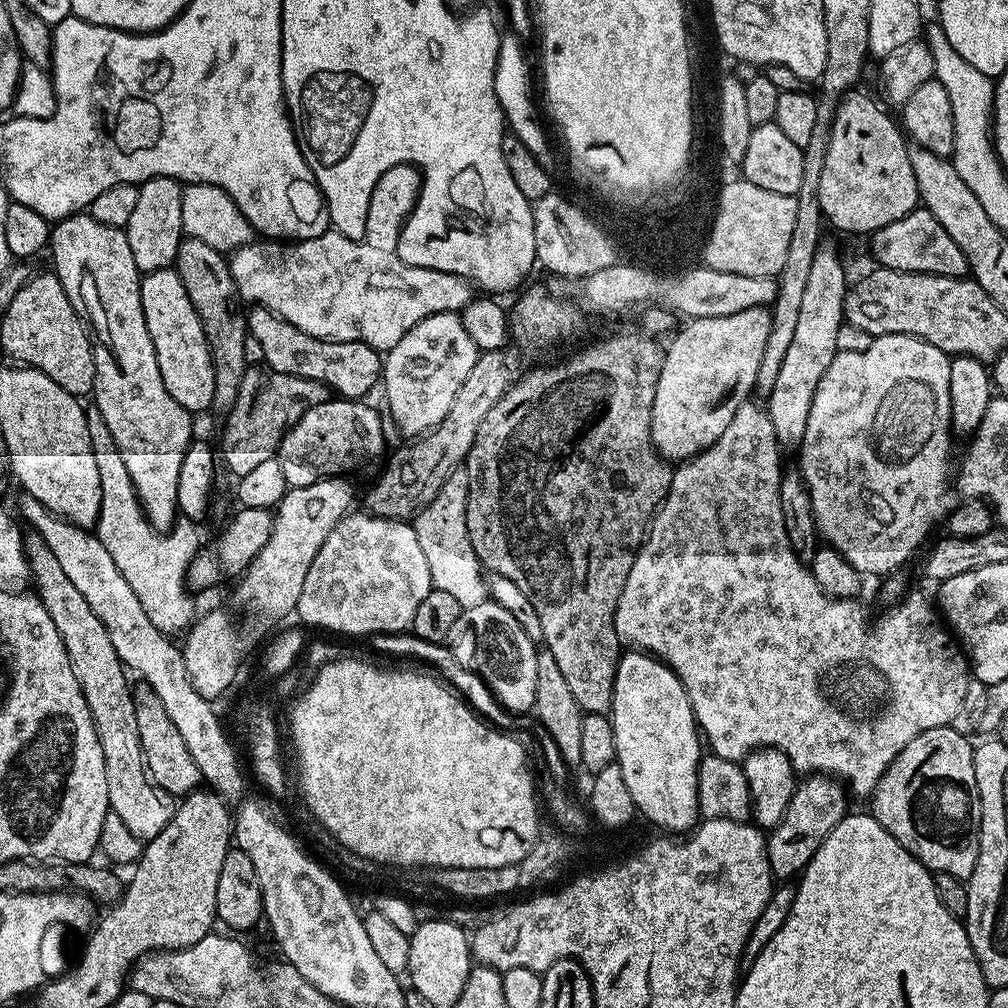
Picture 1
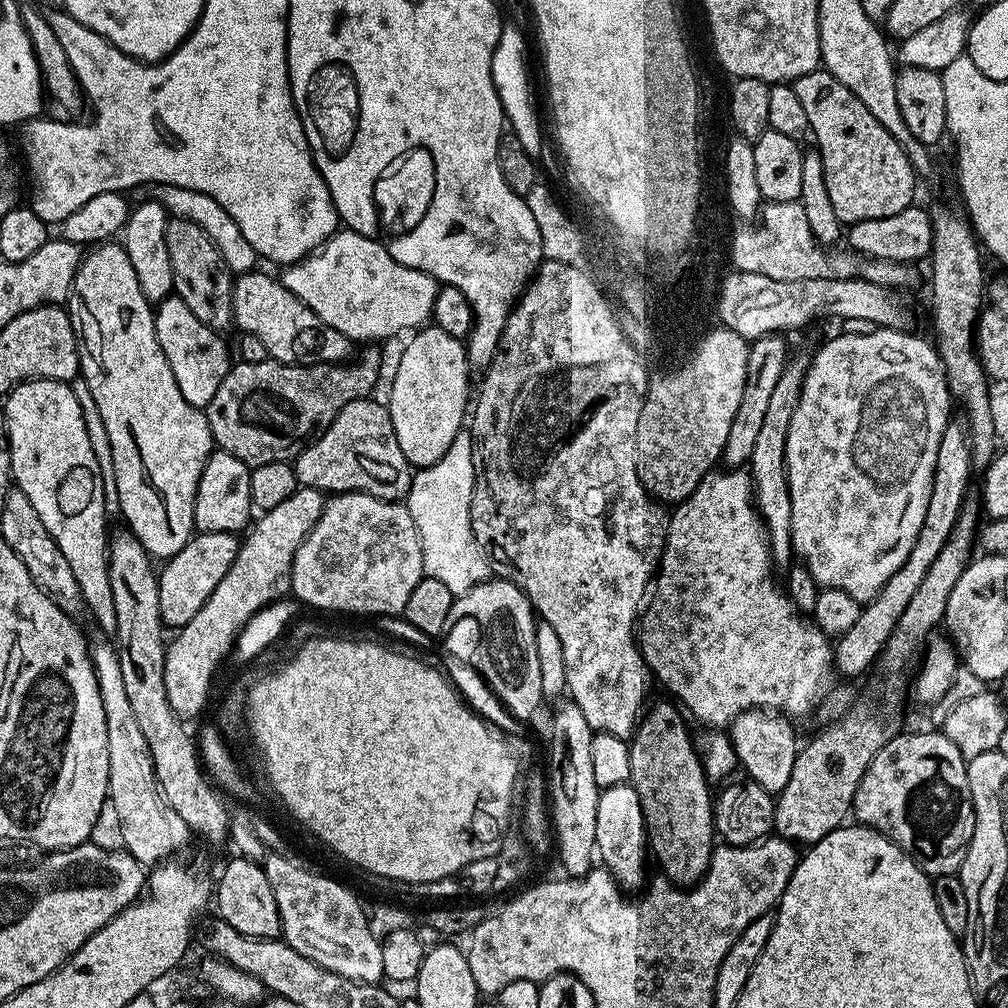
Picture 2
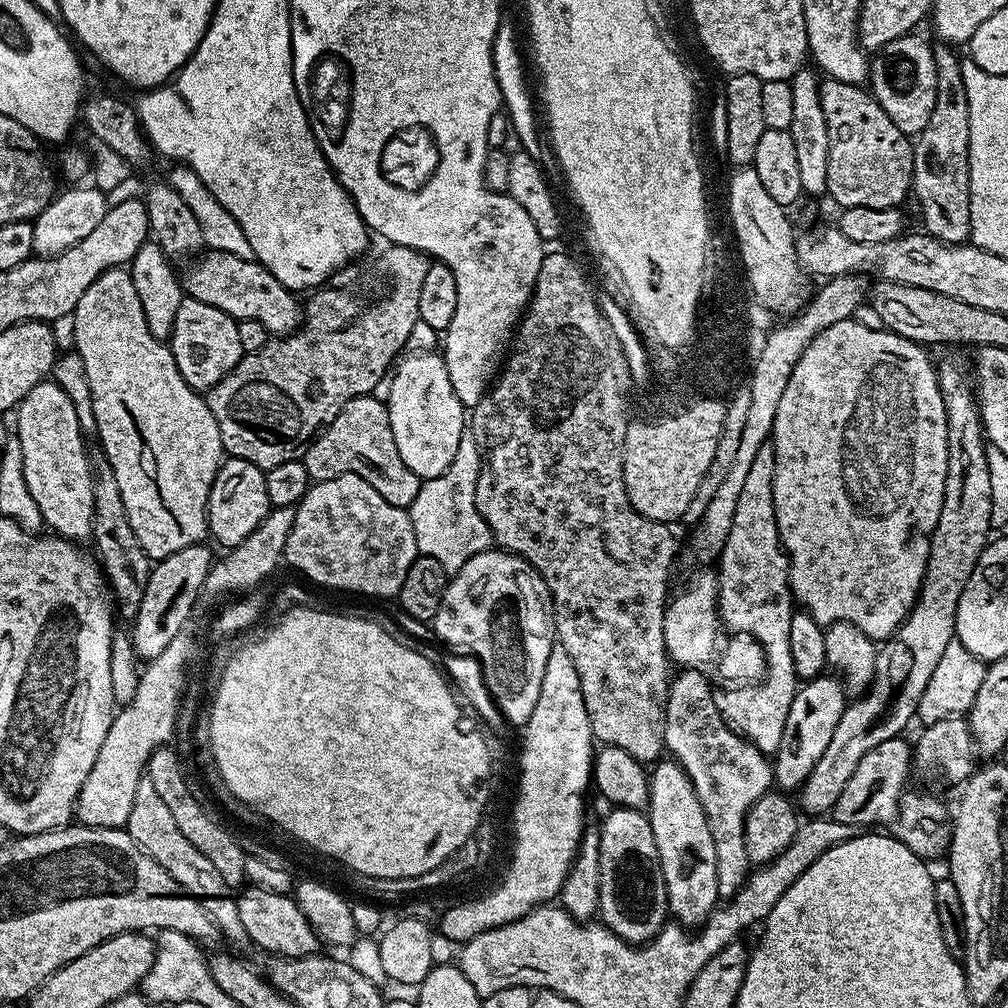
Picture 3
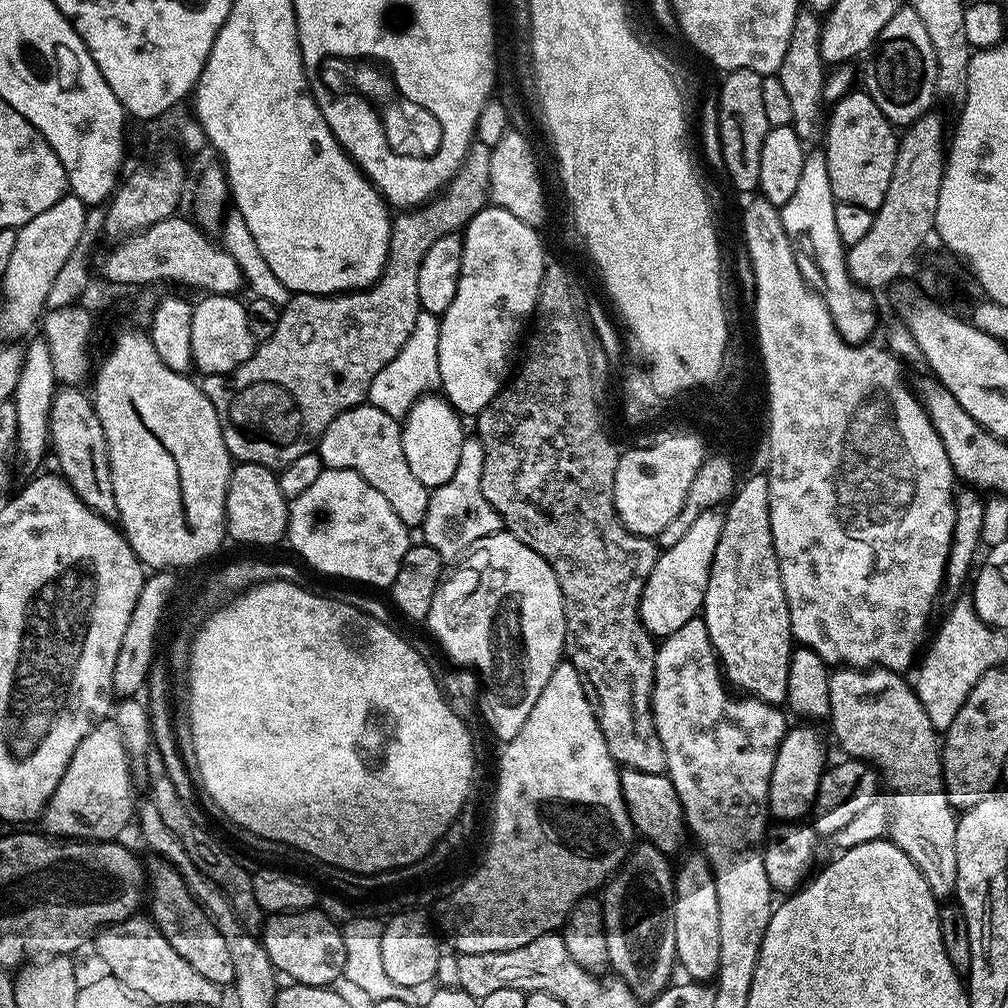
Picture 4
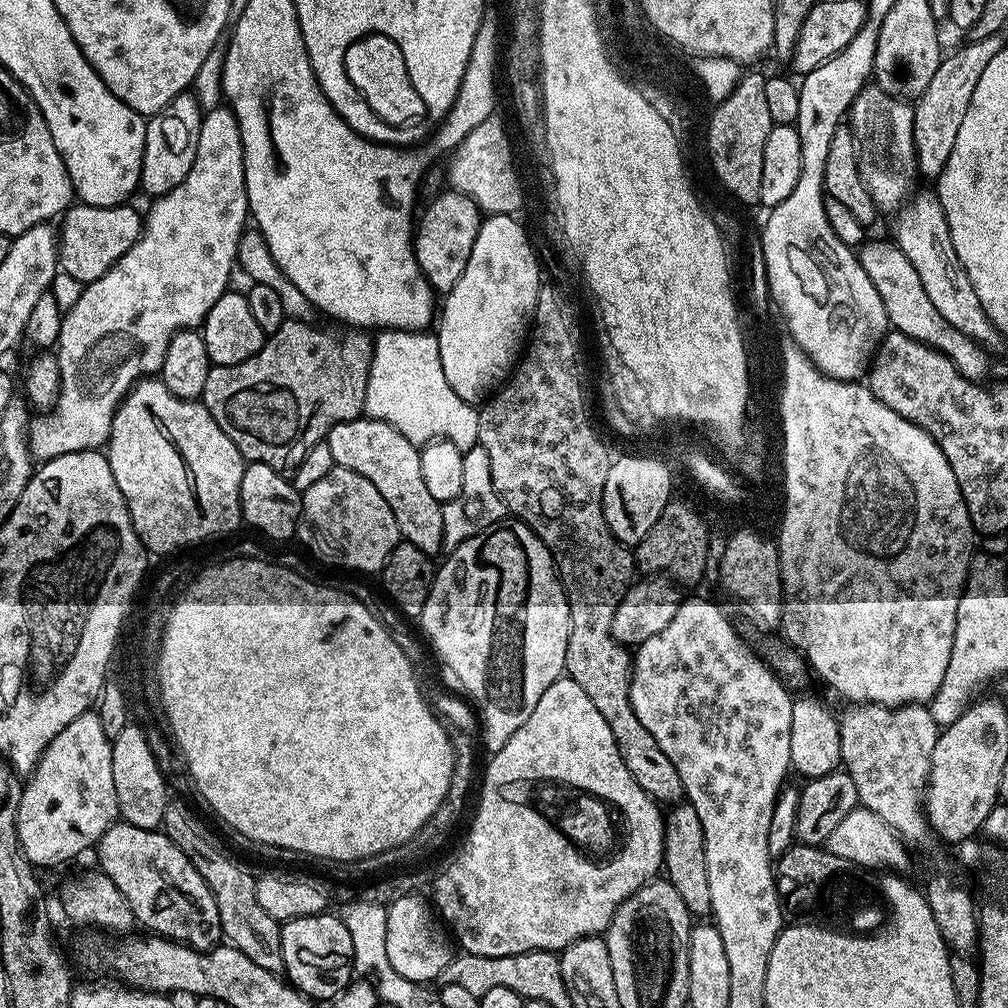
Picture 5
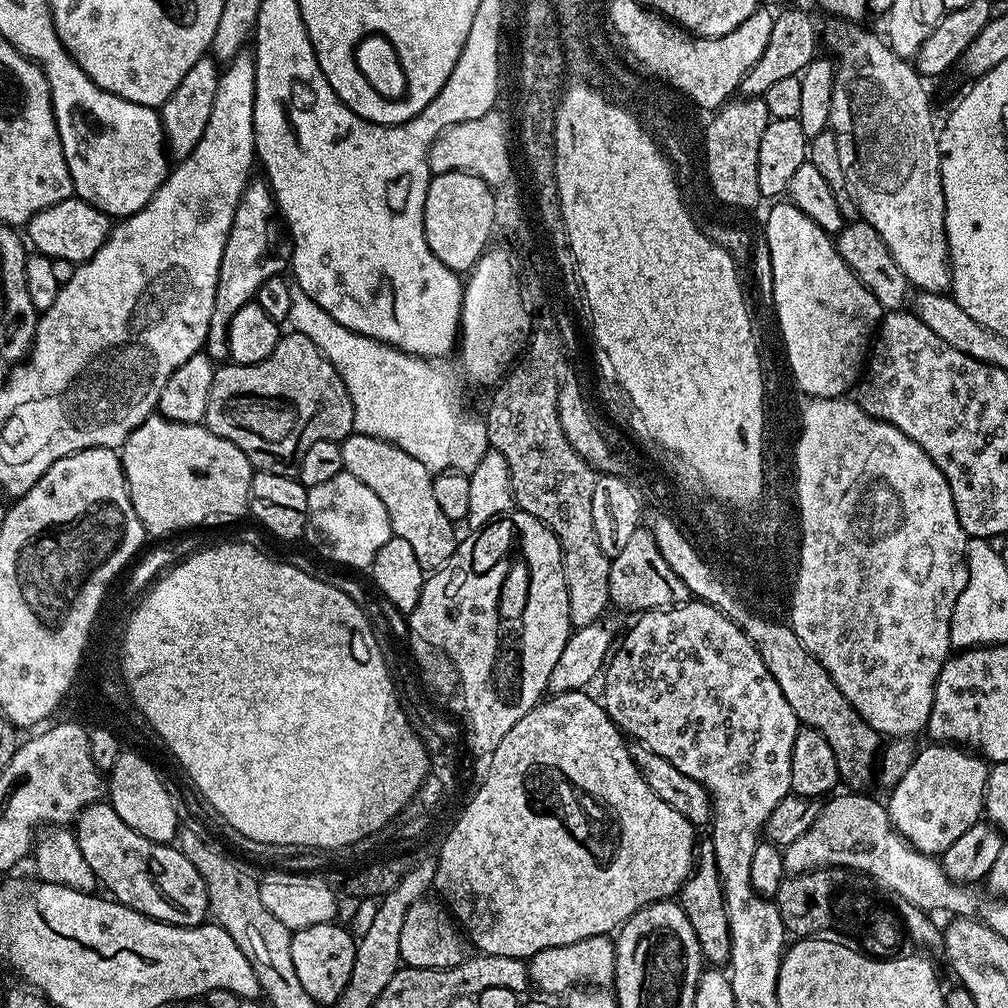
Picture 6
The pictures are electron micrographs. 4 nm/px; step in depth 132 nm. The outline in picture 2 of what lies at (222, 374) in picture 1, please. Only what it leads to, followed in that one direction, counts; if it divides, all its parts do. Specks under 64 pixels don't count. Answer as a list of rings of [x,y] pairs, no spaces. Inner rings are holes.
[[[181,216],[169,219],[166,226],[166,251],[170,253],[170,270],[174,270],[173,293],[190,306],[194,318],[216,332],[227,333],[227,328],[233,327],[234,302],[232,301],[232,286],[234,274],[226,266],[222,254],[206,238],[206,234],[194,222]]]

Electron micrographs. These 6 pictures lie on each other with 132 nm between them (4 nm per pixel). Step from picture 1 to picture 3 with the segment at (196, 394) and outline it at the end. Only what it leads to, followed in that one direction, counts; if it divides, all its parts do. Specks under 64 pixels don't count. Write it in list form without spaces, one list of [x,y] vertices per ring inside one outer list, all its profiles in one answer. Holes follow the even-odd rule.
[[[186,298],[178,306],[174,328],[170,337],[172,357],[182,378],[197,390],[213,388],[244,355],[242,341],[238,338],[238,322],[230,314],[218,310],[218,306],[206,306],[206,302]]]

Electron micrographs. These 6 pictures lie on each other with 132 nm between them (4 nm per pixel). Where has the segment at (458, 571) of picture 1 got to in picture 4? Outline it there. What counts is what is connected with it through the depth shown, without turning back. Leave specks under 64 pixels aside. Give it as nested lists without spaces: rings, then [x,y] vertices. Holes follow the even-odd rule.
[[[465,438],[462,442],[462,454],[458,458],[458,467],[454,470],[450,482],[431,489],[426,518],[422,525],[422,540],[434,550],[438,550],[438,554],[446,562],[463,556],[474,542],[501,531],[500,516],[482,494],[483,469],[482,442],[478,438]]]

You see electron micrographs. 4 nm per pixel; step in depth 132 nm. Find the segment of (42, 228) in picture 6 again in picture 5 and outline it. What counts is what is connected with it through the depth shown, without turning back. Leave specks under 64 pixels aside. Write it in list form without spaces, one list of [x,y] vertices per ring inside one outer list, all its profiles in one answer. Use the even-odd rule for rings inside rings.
[[[79,202],[73,203],[67,212],[63,213],[58,224],[58,268],[59,271],[70,274],[81,284],[89,284],[106,270],[110,270],[138,242],[142,227],[141,213],[131,208],[131,203],[125,202],[118,206],[90,206]]]

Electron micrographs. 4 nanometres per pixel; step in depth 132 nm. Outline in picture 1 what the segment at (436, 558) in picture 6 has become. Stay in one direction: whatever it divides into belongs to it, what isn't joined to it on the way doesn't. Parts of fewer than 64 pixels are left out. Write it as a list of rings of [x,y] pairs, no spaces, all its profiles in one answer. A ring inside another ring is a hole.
[[[329,398],[298,418],[295,426],[282,438],[278,453],[282,474],[286,474],[289,488],[310,486],[327,476],[352,474],[348,472],[354,471],[359,464],[385,455],[384,424],[379,414],[364,403],[368,402],[363,399]]]

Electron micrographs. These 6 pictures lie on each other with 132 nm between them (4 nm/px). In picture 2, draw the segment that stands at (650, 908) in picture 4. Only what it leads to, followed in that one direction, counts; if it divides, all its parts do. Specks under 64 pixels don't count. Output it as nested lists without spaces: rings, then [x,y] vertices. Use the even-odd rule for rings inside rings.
[[[631,782],[619,784],[601,791],[598,798],[596,850],[599,863],[608,869],[608,873],[612,875],[614,882],[621,890],[628,894],[636,894],[645,887],[646,881],[649,879],[650,845],[648,843],[648,827],[644,825],[642,802],[638,798],[635,784]]]

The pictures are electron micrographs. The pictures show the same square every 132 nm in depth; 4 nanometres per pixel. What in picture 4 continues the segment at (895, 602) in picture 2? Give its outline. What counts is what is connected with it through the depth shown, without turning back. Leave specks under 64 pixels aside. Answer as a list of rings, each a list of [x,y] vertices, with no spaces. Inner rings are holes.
[[[789,727],[778,746],[778,758],[774,758],[774,770],[770,774],[768,811],[780,822],[800,822],[811,813],[820,780],[826,771],[823,738],[812,729],[815,727],[800,727],[804,728]]]

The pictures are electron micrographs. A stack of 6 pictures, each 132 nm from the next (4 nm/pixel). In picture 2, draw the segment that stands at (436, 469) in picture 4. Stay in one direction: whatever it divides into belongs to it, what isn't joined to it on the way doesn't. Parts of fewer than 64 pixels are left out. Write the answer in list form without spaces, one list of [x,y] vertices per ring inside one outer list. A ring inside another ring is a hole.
[[[424,326],[413,336],[416,337],[405,346],[404,353],[396,364],[396,373],[392,376],[392,389],[388,392],[386,407],[390,414],[390,422],[394,426],[394,434],[398,438],[398,446],[402,446],[402,454],[406,454],[408,463],[413,469],[417,469],[438,462],[438,458],[442,458],[442,454],[450,450],[450,442],[454,442],[454,438],[465,427],[466,413],[470,408],[470,369],[467,347],[458,338],[446,334],[446,330]]]

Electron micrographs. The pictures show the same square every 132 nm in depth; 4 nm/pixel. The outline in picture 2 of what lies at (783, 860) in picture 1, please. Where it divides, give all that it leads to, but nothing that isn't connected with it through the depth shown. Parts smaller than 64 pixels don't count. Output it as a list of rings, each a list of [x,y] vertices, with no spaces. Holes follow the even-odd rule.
[[[971,502],[965,503],[948,541],[942,546],[938,558],[934,558],[930,570],[926,570],[926,578],[922,578],[922,586],[918,586],[918,594],[914,594],[914,598],[910,598],[906,610],[902,610],[902,618],[898,618],[898,626],[894,626],[894,634],[890,634],[890,638],[884,643],[884,651],[880,653],[879,661],[874,668],[876,681],[872,684],[872,697],[869,700],[858,701],[841,720],[834,721],[825,732],[818,733],[805,748],[803,745],[797,751],[794,758],[794,770],[790,770],[790,782],[786,782],[784,789],[776,796],[775,835],[781,836],[784,840],[790,840],[797,846],[811,846],[849,819],[854,794],[858,790],[858,782],[862,782],[862,774],[866,774],[866,766],[870,766],[874,754],[878,754],[878,750],[882,750],[884,743],[897,735],[896,723],[900,720],[900,707],[904,704],[904,691],[907,688],[909,691],[910,681],[917,671],[925,645],[933,633],[943,625],[946,602],[950,602],[950,594],[958,583],[958,578],[962,578],[962,574],[973,559],[972,548],[974,552],[974,533],[977,528],[976,508]]]

